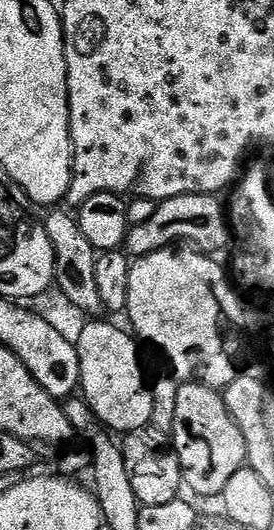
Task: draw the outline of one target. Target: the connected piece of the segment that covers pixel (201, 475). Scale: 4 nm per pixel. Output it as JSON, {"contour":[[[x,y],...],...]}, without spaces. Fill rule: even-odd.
{"contour":[[[182,382],[179,385],[179,396],[175,403],[175,420],[171,433],[171,449],[177,454],[181,465],[181,481],[184,489],[198,494],[201,498],[214,498],[222,494],[231,481],[231,476],[239,472],[247,462],[247,448],[243,440],[243,432],[239,432],[239,424],[227,412],[225,395],[216,386],[208,386],[202,382]]]}

